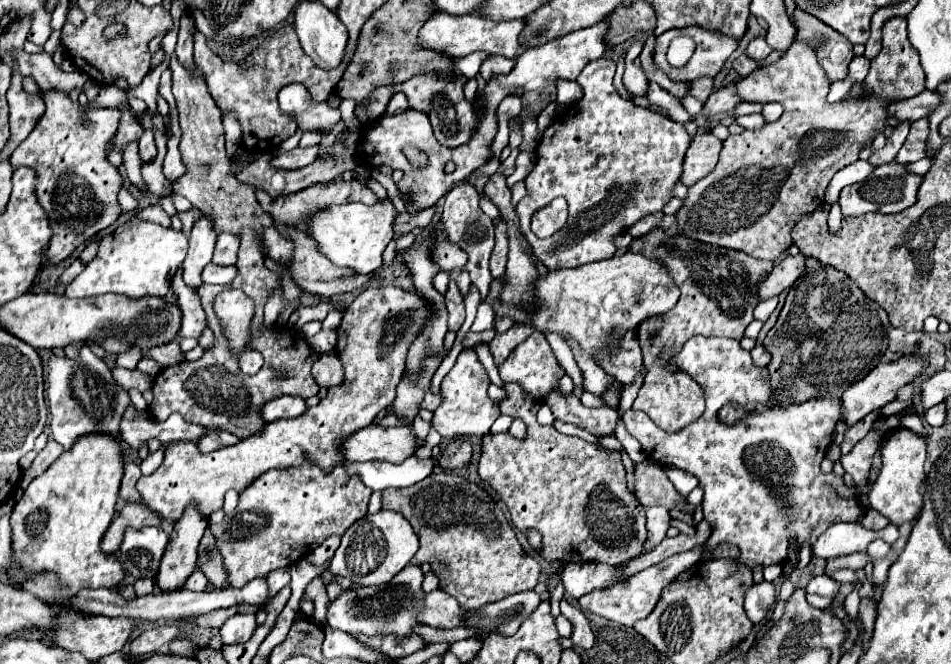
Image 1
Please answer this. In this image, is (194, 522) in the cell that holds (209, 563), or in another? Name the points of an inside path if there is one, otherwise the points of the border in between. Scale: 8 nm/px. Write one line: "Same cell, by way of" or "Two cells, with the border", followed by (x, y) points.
Two cells, with the border (197, 568), (198, 547), (200, 541), (202, 540), (204, 531), (206, 530), (206, 527), (209, 525)

